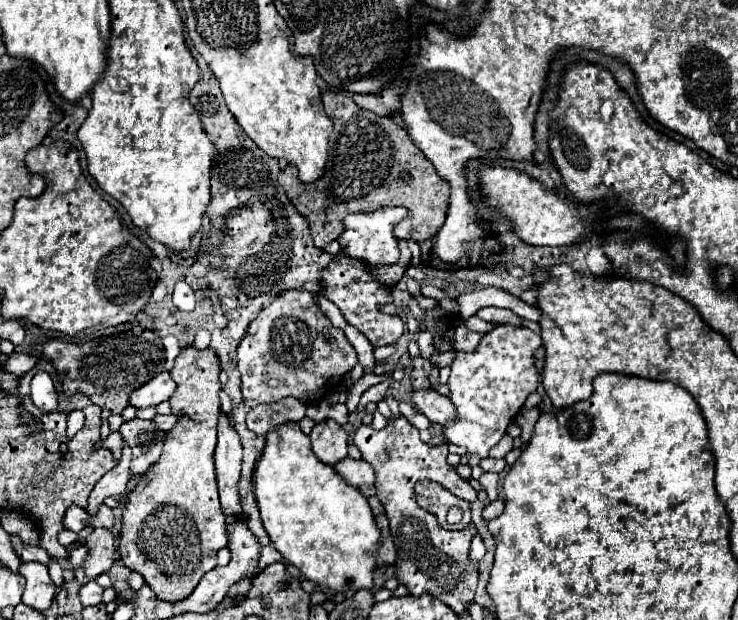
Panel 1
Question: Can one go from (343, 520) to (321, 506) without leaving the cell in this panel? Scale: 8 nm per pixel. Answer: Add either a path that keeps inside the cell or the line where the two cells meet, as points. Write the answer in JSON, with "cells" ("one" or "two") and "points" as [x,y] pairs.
{"cells":"one","points":[[321,502]]}

